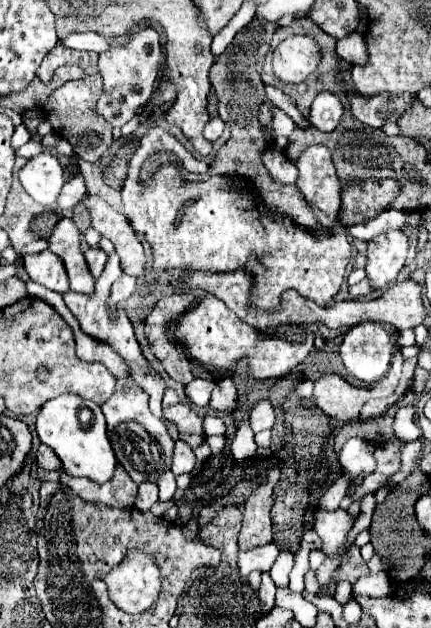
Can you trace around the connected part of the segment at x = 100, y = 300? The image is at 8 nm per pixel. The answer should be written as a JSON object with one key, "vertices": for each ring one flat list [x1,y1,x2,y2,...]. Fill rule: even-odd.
{"vertices":[[111,255,109,261,107,261,107,267,105,271,101,273,101,277,95,281,95,291,93,295,83,295,83,293,73,293,73,291,65,291,63,293,63,301,65,305,69,307,69,311,75,315,75,319,81,323,81,329,87,333,87,335,93,335,95,339,101,339,101,341,107,341,123,359,127,365,149,365,147,359,141,355,141,347,133,335,133,325,129,323,125,311,117,311,117,319,111,321,109,319,109,313,107,313,107,307,105,307,105,301,109,297,109,289,111,289,111,283,117,281,119,277,123,275,121,267,119,267,119,259,117,255]]}

